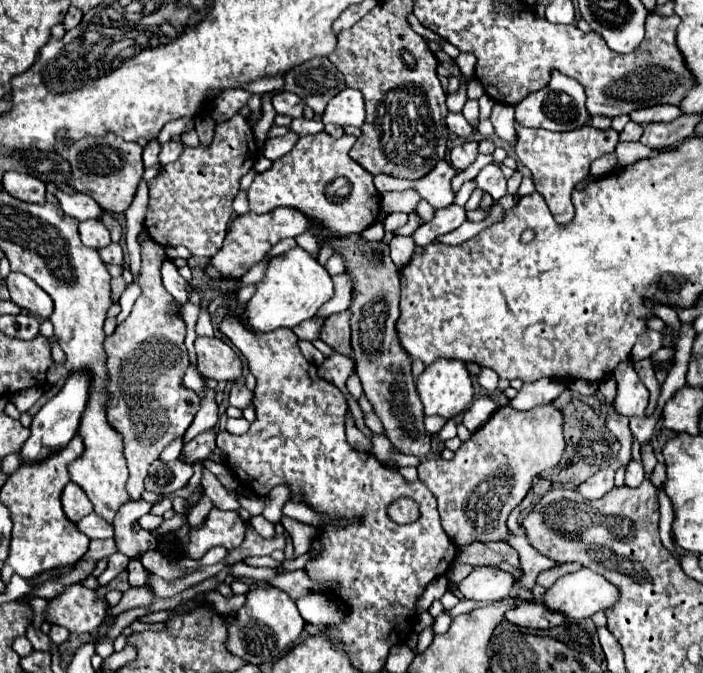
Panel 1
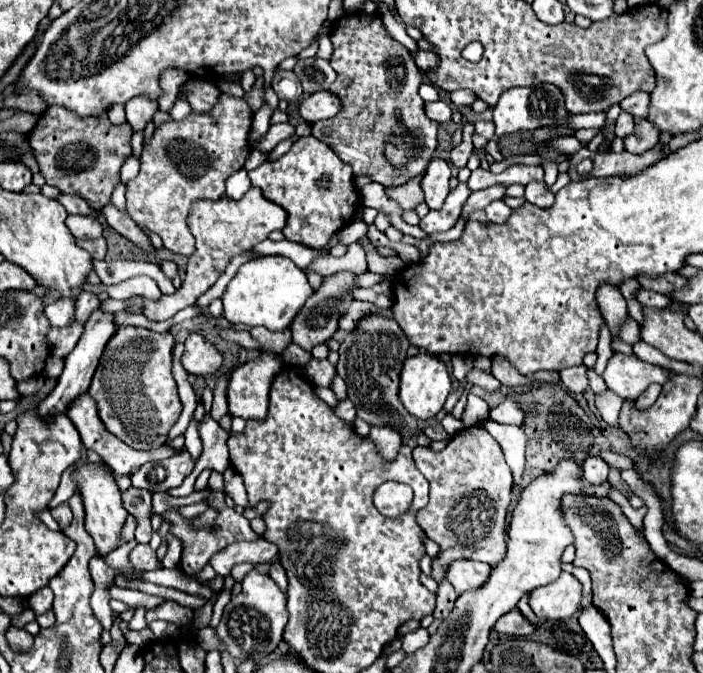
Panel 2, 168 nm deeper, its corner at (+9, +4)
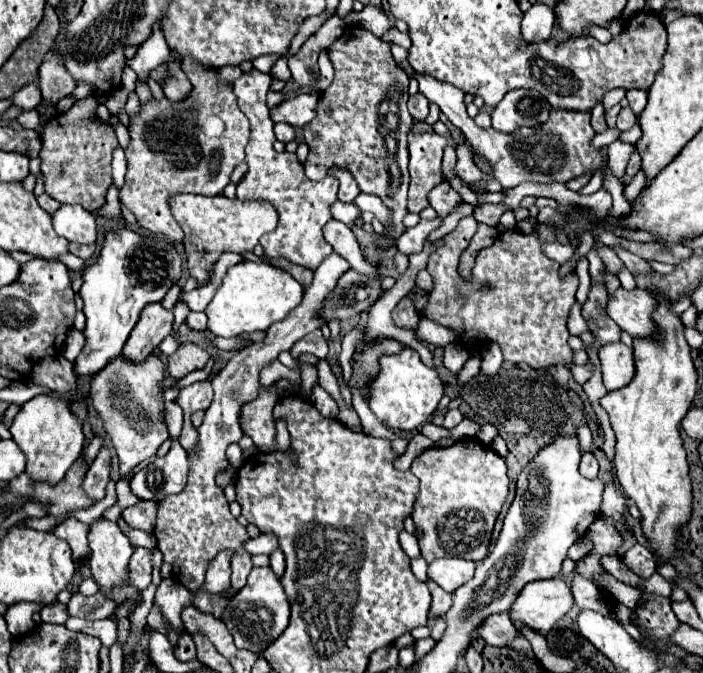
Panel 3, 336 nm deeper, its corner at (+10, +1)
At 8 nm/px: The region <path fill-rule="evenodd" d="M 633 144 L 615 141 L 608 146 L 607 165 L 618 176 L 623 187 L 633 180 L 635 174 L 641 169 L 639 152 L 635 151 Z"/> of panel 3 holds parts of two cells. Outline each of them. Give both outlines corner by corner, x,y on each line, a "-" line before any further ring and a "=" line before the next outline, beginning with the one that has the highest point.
615,141
608,146
607,165
612,167
615,176
621,179
625,173
626,165
629,163
630,156
633,155
636,147
621,141
=
634,150
633,155
630,156
629,163
626,165
625,173
623,173
620,182
623,187
627,186
633,180
635,174
641,169
640,154

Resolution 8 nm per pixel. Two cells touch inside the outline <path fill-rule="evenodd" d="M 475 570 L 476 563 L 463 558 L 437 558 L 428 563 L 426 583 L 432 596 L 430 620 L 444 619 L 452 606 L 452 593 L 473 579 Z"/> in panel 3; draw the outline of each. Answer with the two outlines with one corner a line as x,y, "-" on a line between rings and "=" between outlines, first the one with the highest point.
437,558
428,563
427,578
444,592
453,593
473,579
476,563
463,558
=
426,581
429,587
432,602
428,612
428,617
432,619
444,619
445,613
451,609
452,606
452,593
444,592
438,584
432,581

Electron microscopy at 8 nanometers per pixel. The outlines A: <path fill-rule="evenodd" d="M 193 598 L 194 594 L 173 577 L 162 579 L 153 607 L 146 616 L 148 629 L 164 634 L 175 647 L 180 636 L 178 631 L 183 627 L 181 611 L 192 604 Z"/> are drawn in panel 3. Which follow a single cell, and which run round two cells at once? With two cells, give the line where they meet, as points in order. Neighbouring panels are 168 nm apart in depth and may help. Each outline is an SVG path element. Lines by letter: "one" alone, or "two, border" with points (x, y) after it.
A: two, border (154, 604), (158, 606), (168, 626), (167, 636)

